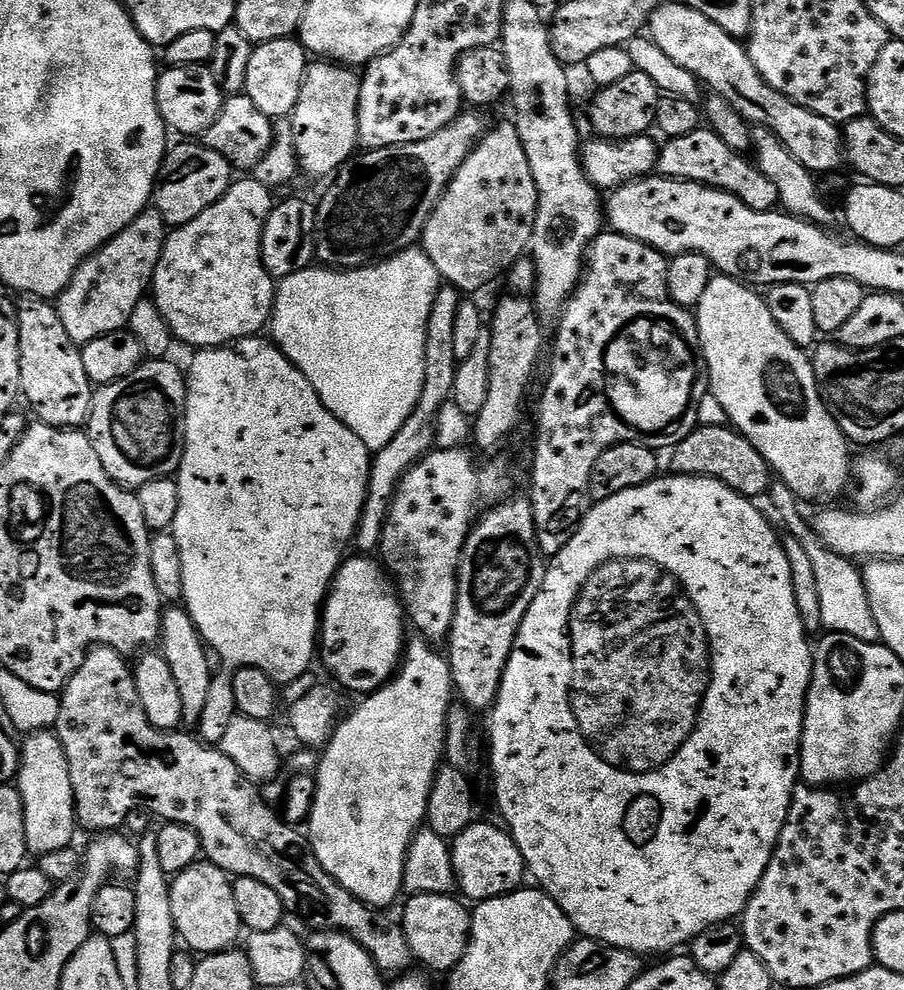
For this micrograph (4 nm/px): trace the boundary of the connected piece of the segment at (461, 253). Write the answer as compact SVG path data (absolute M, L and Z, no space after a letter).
M515 123L489 127L477 142L476 149L453 174L452 181L430 214L424 227L422 250L430 262L434 262L441 281L460 289L464 294L476 292L500 275L503 277L529 251L537 210L538 190L534 174L530 174L530 162L526 162L526 150L522 146L522 138L518 138Z

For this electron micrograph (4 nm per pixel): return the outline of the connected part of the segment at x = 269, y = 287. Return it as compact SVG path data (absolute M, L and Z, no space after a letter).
M253 178L247 180L237 179L226 190L226 194L222 194L222 198L218 198L218 202L214 202L214 206L210 206L210 210L202 210L202 214L198 214L198 218L194 218L194 222L186 222L181 228L173 228L168 233L168 238L164 242L162 250L162 258L156 267L156 273L152 276L152 286L150 289L151 299L155 300L158 310L162 310L162 316L166 318L166 322L170 326L173 337L177 341L180 340L184 344L189 344L192 350L203 350L206 348L223 348L231 346L237 340L247 340L250 336L260 336L261 333L269 327L272 314L272 305L276 303L277 281L268 273L266 266L262 262L262 234L264 227L268 221L274 207L273 193L262 182Z

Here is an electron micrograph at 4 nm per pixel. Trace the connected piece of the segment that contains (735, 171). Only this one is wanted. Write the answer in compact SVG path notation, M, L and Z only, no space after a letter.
M707 126L682 138L665 139L656 163L656 172L667 176L669 180L693 180L695 184L719 188L722 192L737 196L746 206L750 206L750 210L771 212L778 204L774 182L770 182L770 178L766 178L766 174L762 174L747 155L726 146L726 142L722 142L722 138L718 138L718 134L714 134Z

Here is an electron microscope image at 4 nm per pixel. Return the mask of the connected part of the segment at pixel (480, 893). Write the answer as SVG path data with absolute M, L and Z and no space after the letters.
M474 822L450 841L456 886L465 901L479 902L507 896L509 892L517 891L525 883L526 869L522 854L512 841L511 834L497 824Z

